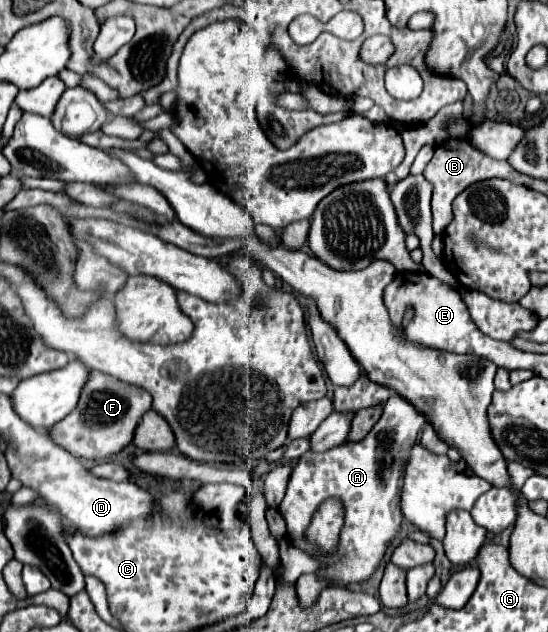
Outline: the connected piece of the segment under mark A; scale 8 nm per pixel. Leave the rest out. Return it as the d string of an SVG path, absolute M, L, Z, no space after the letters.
M390 396L388 402L384 404L382 416L380 420L374 424L374 428L370 430L370 434L360 440L360 442L344 442L332 450L326 450L322 454L316 452L306 452L298 464L292 470L290 482L288 482L288 490L286 496L280 504L280 512L286 520L288 526L288 538L296 548L302 548L304 552L310 552L310 544L304 540L304 532L310 526L312 514L318 508L318 504L328 498L328 496L336 496L342 498L344 508L346 508L346 522L342 528L342 536L340 536L340 544L338 550L330 556L330 558L322 558L316 556L318 560L326 562L328 566L318 570L320 576L330 578L334 584L352 584L352 582L360 582L368 576L372 576L390 544L390 540L396 536L396 532L400 530L400 522L402 522L402 512L400 512L400 488L402 488L402 478L404 478L404 466L408 462L408 454L410 448L416 444L418 432L424 426L424 416L420 416L420 412L414 406L408 406L408 402L400 396Z

